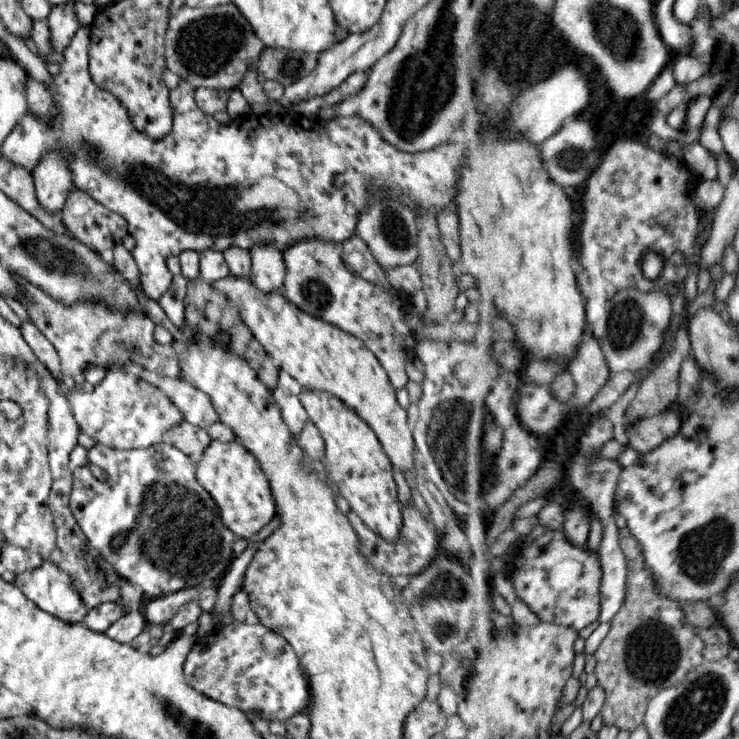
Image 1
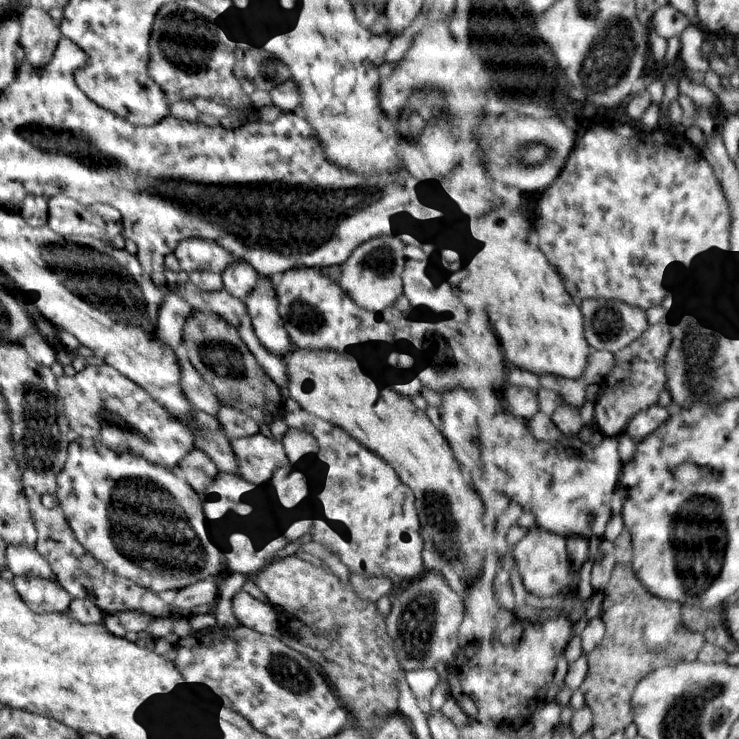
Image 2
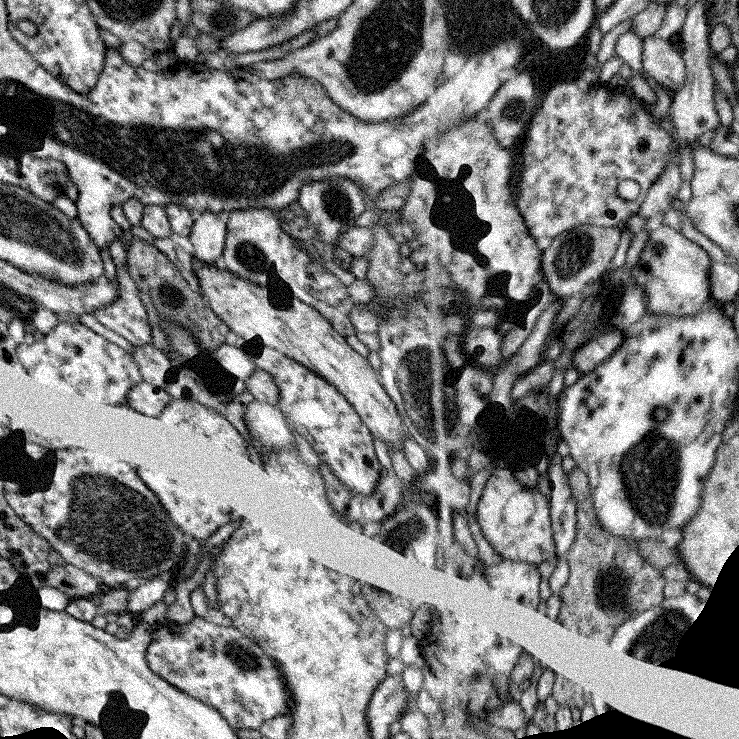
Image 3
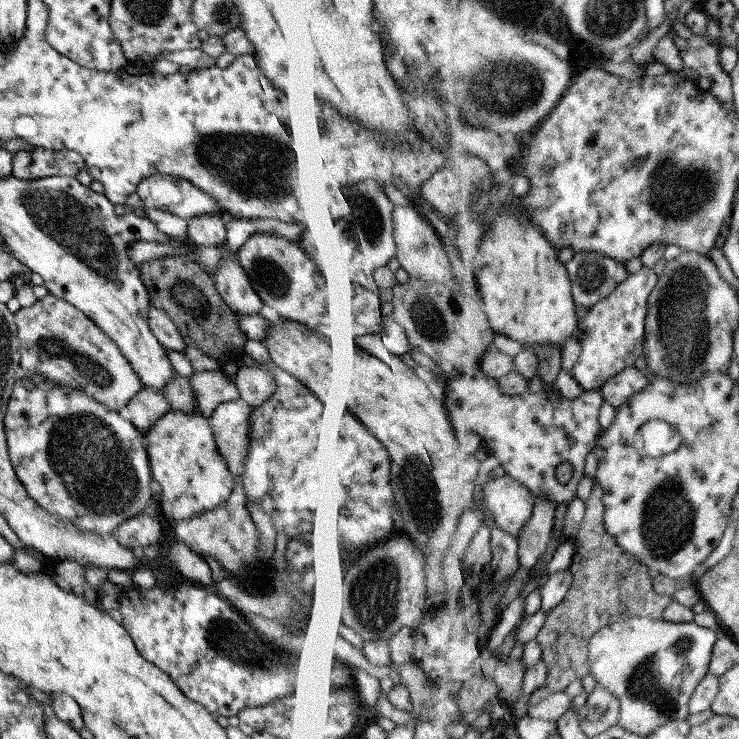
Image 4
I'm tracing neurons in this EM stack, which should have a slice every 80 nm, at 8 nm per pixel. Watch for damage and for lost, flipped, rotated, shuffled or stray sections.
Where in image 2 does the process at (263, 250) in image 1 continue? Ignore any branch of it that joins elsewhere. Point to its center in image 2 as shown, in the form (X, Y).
(262, 303)

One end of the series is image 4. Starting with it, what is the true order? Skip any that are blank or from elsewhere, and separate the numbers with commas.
4, 2, 3, 1

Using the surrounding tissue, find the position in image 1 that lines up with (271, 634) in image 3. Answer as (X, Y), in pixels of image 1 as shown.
(302, 635)

